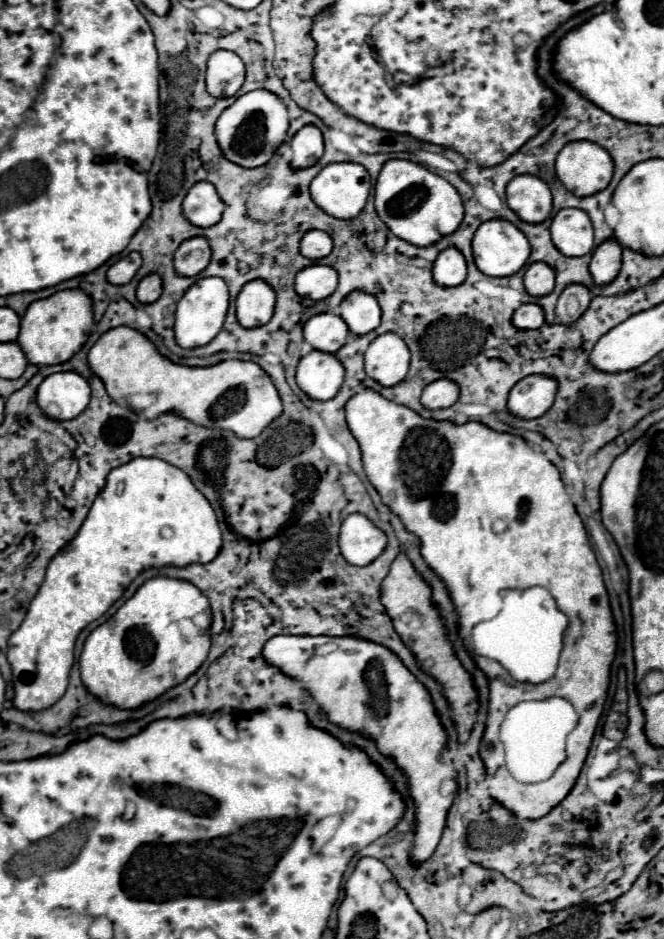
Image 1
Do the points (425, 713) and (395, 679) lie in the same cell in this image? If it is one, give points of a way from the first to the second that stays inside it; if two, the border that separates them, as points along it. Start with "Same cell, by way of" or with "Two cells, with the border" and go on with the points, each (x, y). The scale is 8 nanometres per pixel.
Same cell, by way of (415, 693)

